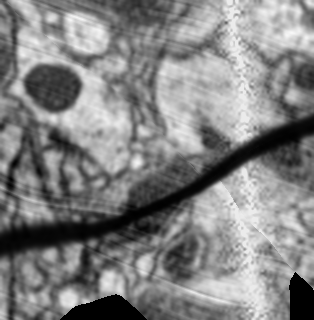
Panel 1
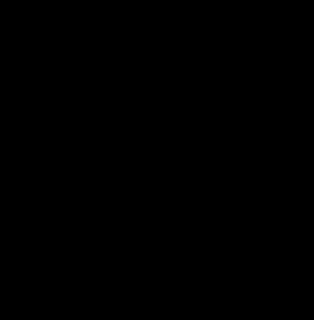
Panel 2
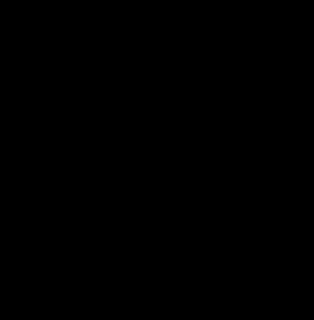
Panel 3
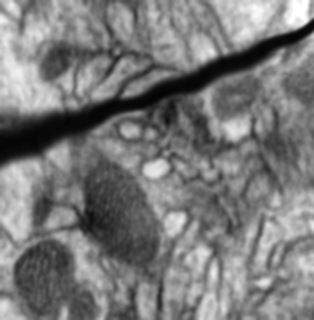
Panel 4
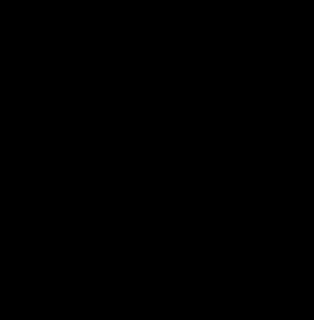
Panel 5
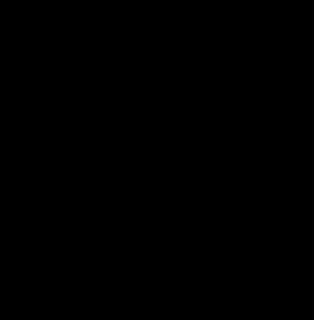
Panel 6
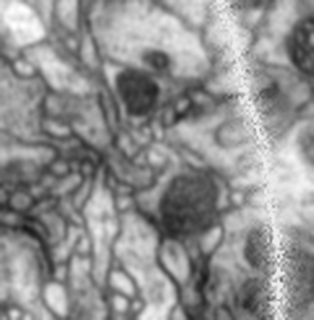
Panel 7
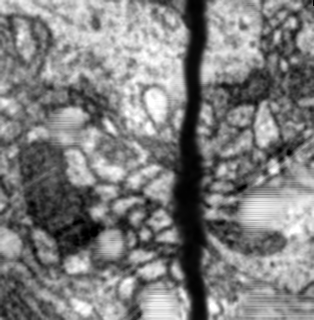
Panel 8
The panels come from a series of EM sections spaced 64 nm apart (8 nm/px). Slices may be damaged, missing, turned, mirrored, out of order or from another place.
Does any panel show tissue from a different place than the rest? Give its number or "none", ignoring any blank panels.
8

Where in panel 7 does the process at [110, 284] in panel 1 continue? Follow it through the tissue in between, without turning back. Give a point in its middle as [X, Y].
[172, 259]

